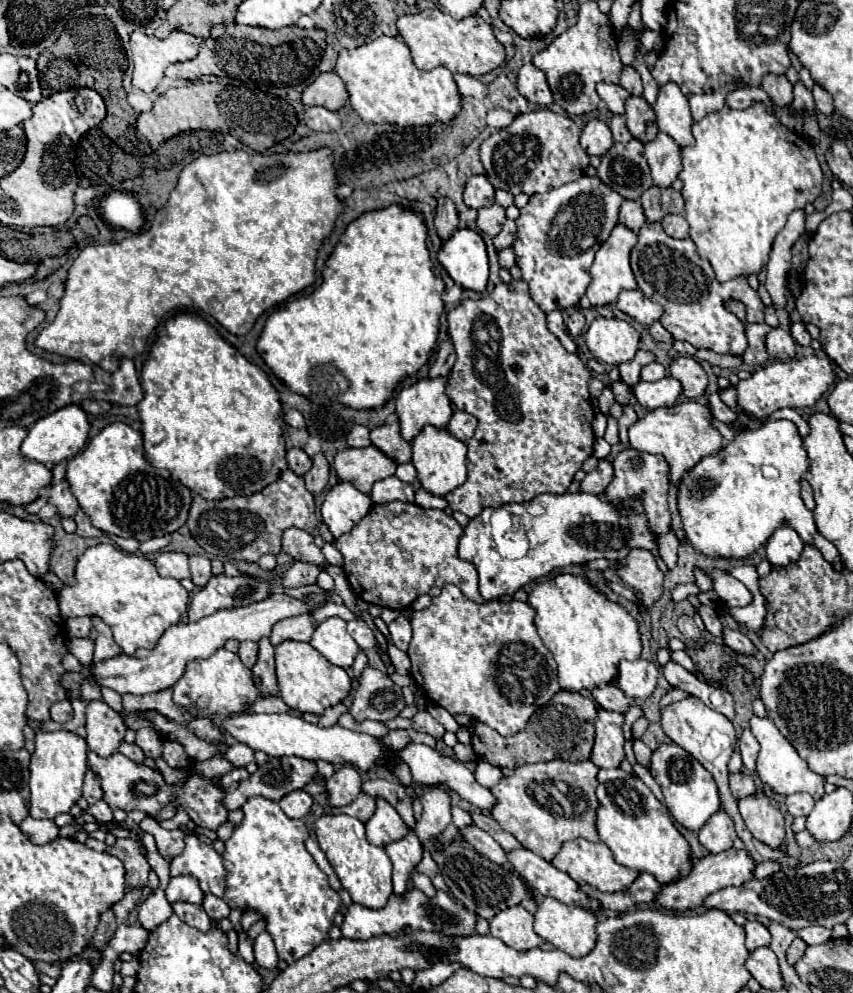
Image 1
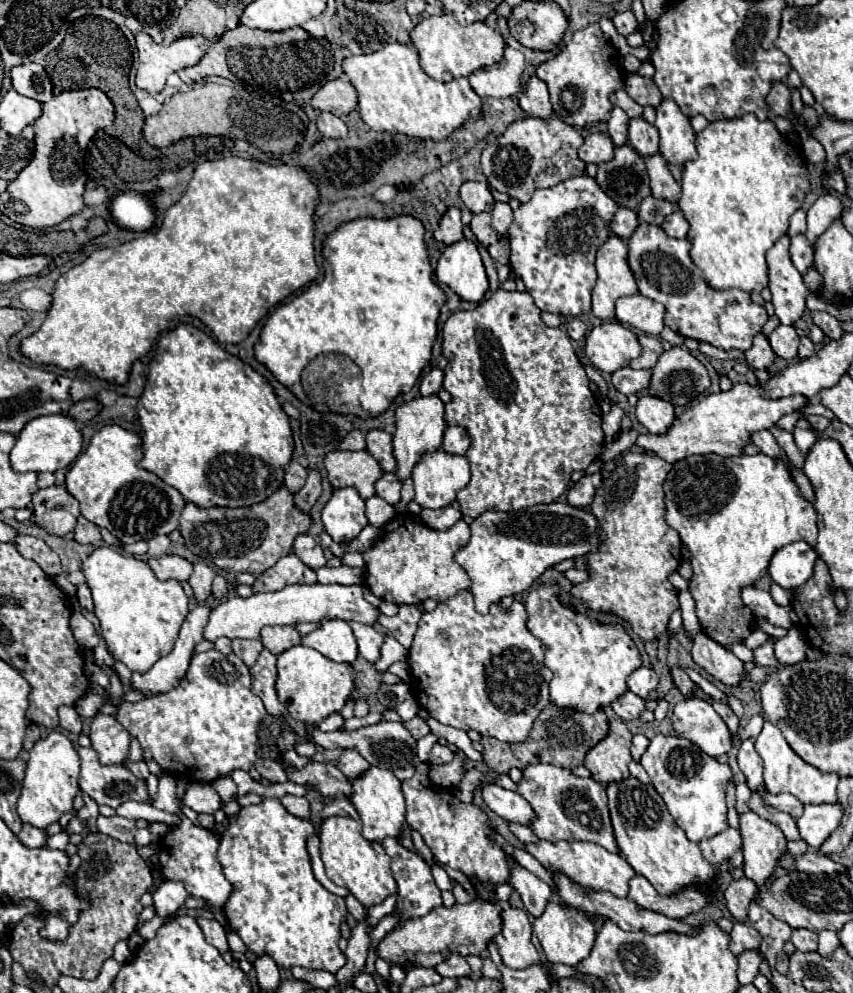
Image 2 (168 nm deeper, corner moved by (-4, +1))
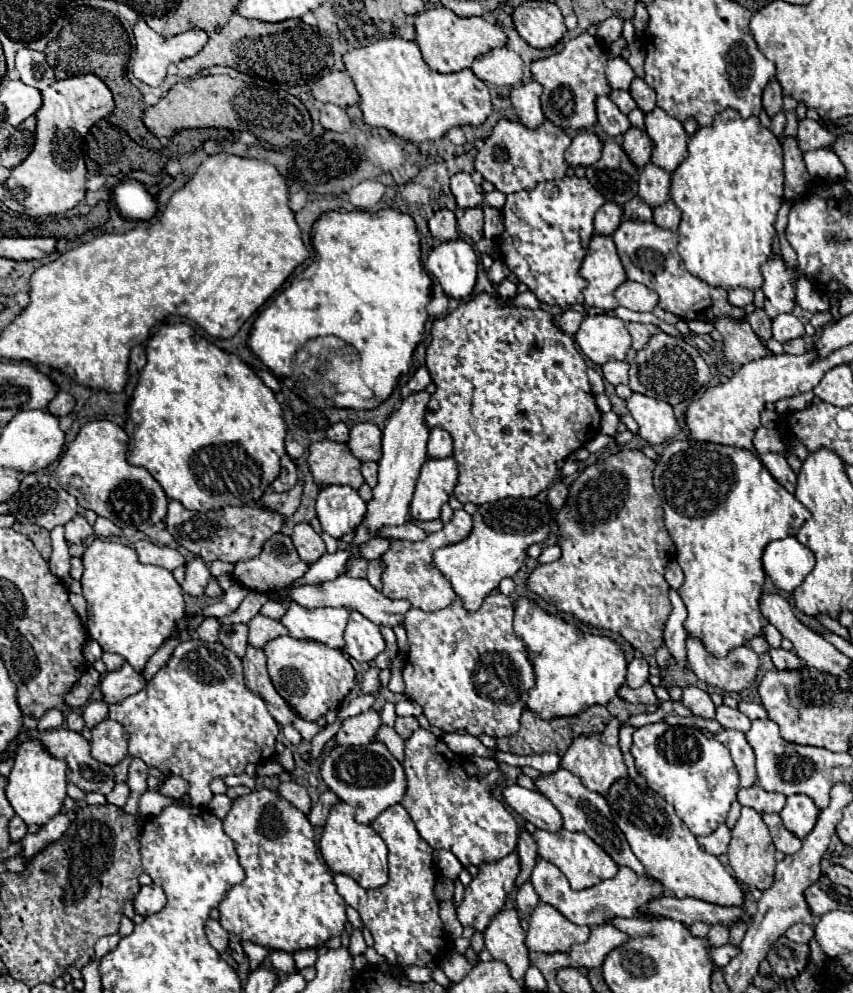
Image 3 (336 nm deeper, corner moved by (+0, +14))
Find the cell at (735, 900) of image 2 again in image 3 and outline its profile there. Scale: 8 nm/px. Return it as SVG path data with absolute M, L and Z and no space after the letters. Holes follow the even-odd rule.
M735 923L733 927L731 927L731 937L729 937L729 943L733 945L733 947L737 947L739 943L741 943L741 939L743 939L743 935L745 935L745 931L747 931L747 923Z

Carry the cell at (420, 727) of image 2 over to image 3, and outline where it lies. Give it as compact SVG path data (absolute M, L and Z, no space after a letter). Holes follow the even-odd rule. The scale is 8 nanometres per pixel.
M397 717L395 725L393 725L393 729L397 729L397 733L403 739L409 739L417 727L419 727L419 723L417 723L415 717Z

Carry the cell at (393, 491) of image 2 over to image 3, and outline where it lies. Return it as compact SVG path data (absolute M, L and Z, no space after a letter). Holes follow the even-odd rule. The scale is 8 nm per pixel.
M363 463L361 465L361 473L363 473L363 477L365 477L365 483L369 485L369 487L375 487L377 485L377 463Z

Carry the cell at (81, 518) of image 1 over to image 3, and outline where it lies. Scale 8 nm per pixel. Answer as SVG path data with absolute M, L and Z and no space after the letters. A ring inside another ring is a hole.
M81 511L65 525L65 539L69 543L83 543L91 535L93 535L93 527L85 521L85 517L83 517Z

